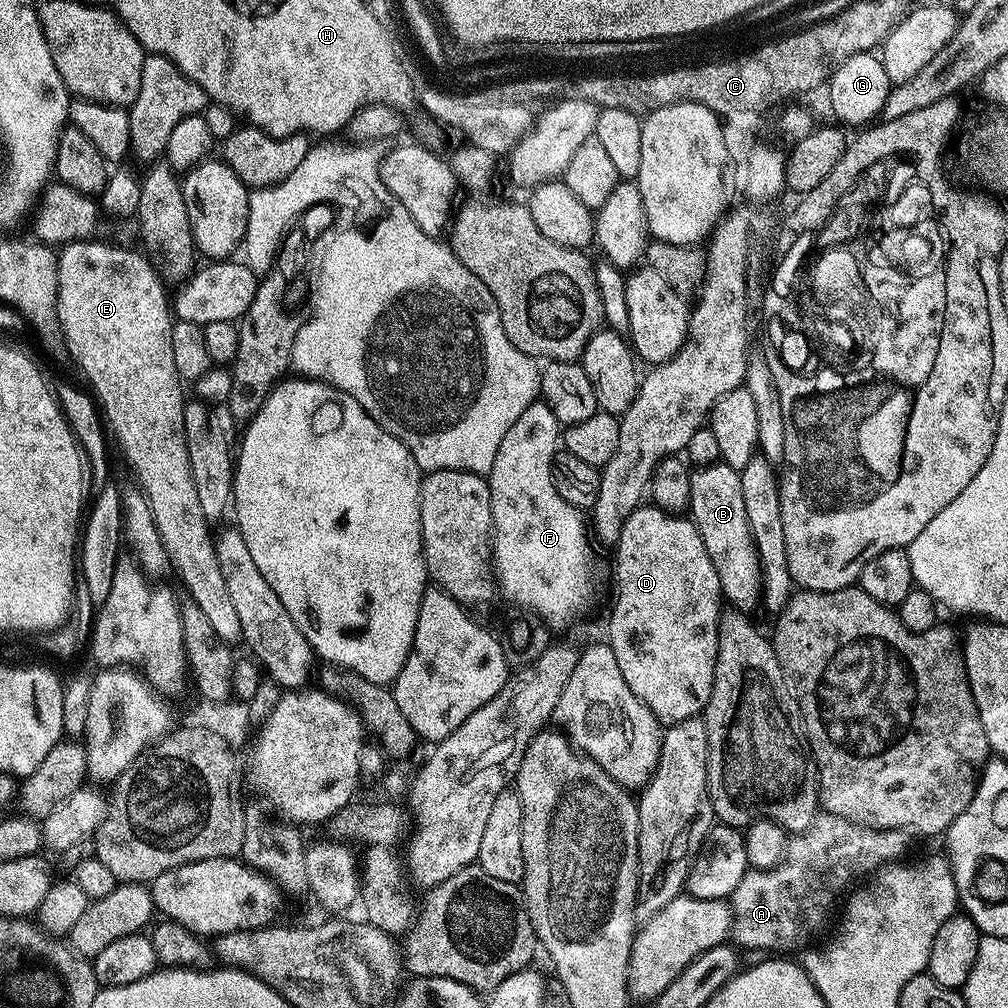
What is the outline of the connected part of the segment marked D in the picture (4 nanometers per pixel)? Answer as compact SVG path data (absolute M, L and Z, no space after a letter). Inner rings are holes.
M641 506L635 508L630 518L626 518L618 542L614 546L614 552L616 552L616 601L613 602L612 613L608 616L606 643L614 650L614 658L618 658L618 666L622 669L622 678L626 678L626 686L630 686L634 694L638 694L640 701L656 715L661 725L677 724L691 716L700 716L704 707L708 705L714 686L714 666L718 654L718 626L722 615L722 607L720 608L722 593L718 574L714 570L714 562L710 562L710 554L706 554L702 534L698 534L696 525L683 515L664 512L655 506Z

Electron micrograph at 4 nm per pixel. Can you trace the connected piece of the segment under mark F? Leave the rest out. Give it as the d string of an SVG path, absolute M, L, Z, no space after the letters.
M537 402L526 406L526 410L522 410L522 415L518 417L518 422L514 422L514 426L510 426L510 430L506 430L506 438L502 438L502 446L498 446L498 454L494 454L494 466L486 473L492 503L492 562L499 595L505 596L510 603L517 604L520 607L517 609L540 617L552 630L564 628L567 624L582 619L596 604L596 556L592 553L591 542L588 541L588 534L590 538L589 521L581 509L576 508L566 498L562 498L562 494L558 494L552 477L552 458L558 451L558 437L561 432L562 425L558 422L558 418L554 418L554 410L550 410L548 404Z

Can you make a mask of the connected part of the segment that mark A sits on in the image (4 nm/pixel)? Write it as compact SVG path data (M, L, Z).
M821 811L813 817L812 824L805 828L802 834L793 835L789 839L784 858L776 867L752 868L738 882L730 897L731 943L741 949L757 948L758 951L764 952L760 954L788 954L791 953L788 952L791 948L802 947L827 922L836 899L840 895L843 897L853 887L852 880L875 873L881 866L896 858L891 856L899 854L900 840L896 837L899 835L892 834L892 837L888 837L880 832L883 831L879 827L869 826L846 816L836 816L833 812Z

